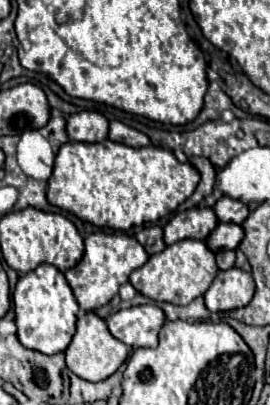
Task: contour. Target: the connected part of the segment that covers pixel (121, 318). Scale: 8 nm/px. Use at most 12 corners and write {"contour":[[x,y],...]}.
{"contour":[[156,305],[120,309],[110,333],[132,349],[156,347],[166,317]]}

